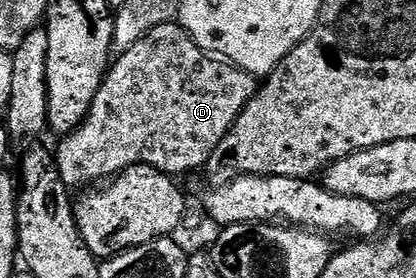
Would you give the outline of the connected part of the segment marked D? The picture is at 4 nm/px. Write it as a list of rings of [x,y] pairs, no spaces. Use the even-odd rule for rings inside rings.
[[[171,23],[156,27],[152,31],[148,31],[148,35],[144,35],[144,39],[132,43],[132,47],[121,50],[117,54],[116,60],[111,64],[110,72],[102,80],[102,86],[92,103],[92,107],[88,111],[88,115],[71,133],[65,134],[59,140],[62,142],[59,143],[58,149],[56,148],[56,156],[58,158],[58,166],[60,167],[60,175],[64,179],[64,183],[70,186],[71,190],[82,191],[87,187],[94,187],[99,183],[109,182],[117,177],[119,173],[124,172],[125,169],[133,165],[147,165],[153,169],[158,169],[161,173],[169,173],[171,175],[186,173],[189,169],[201,170],[210,161],[210,157],[216,151],[216,147],[220,147],[224,135],[228,135],[228,131],[236,123],[240,111],[244,111],[244,107],[254,98],[255,92],[256,78],[252,74],[244,71],[239,65],[234,65],[231,61],[217,55],[211,55],[206,50],[201,49],[190,37],[190,32],[183,29],[181,24]]]

